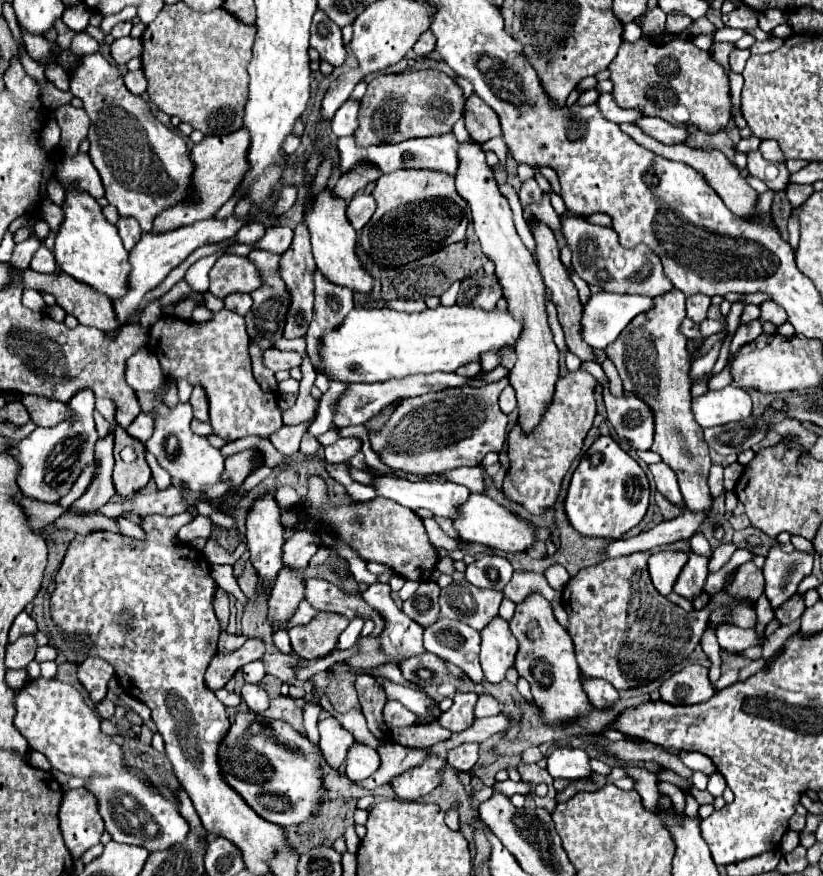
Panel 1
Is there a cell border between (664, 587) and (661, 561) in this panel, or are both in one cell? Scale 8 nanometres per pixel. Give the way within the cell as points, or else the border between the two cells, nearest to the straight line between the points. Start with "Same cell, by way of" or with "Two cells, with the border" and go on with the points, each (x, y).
Same cell, by way of (665, 574)

